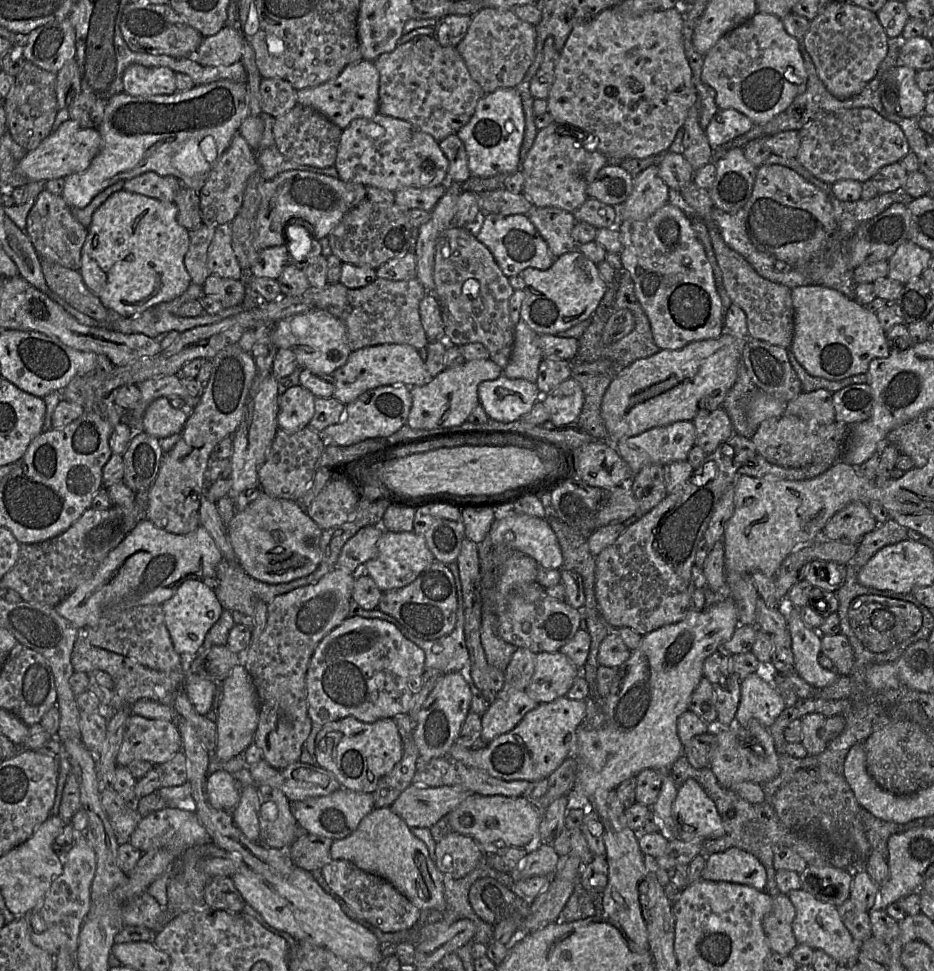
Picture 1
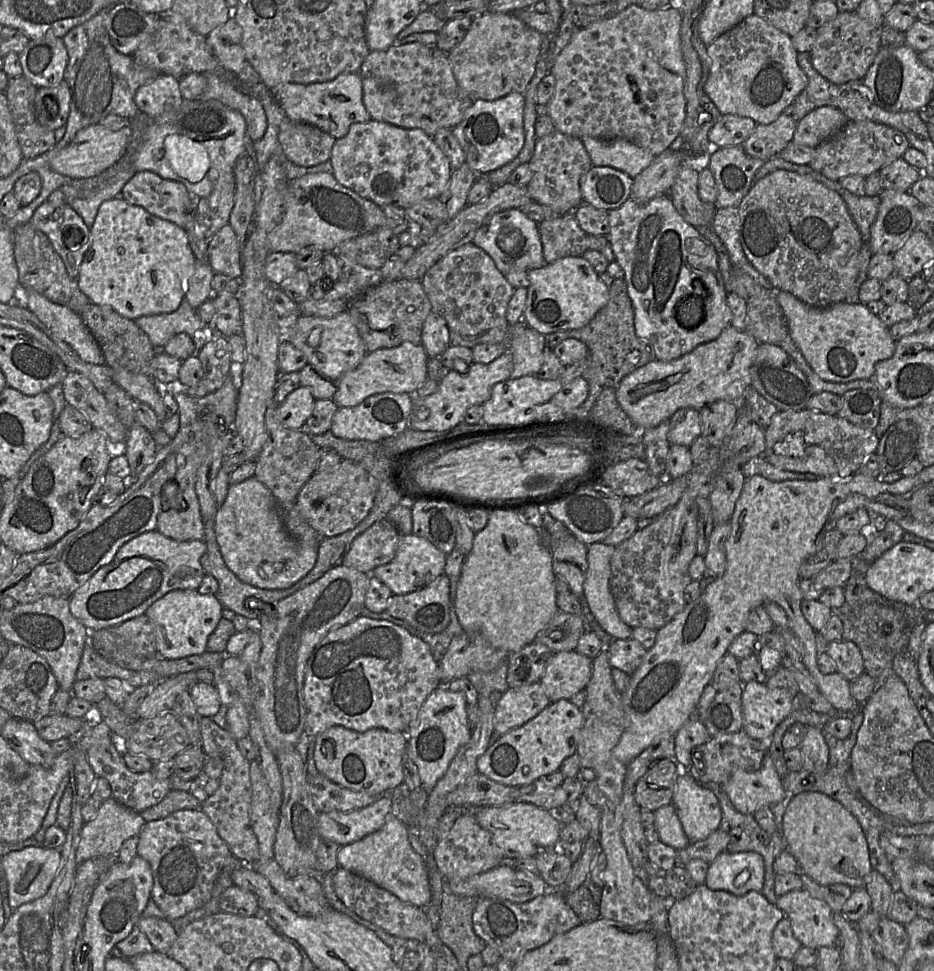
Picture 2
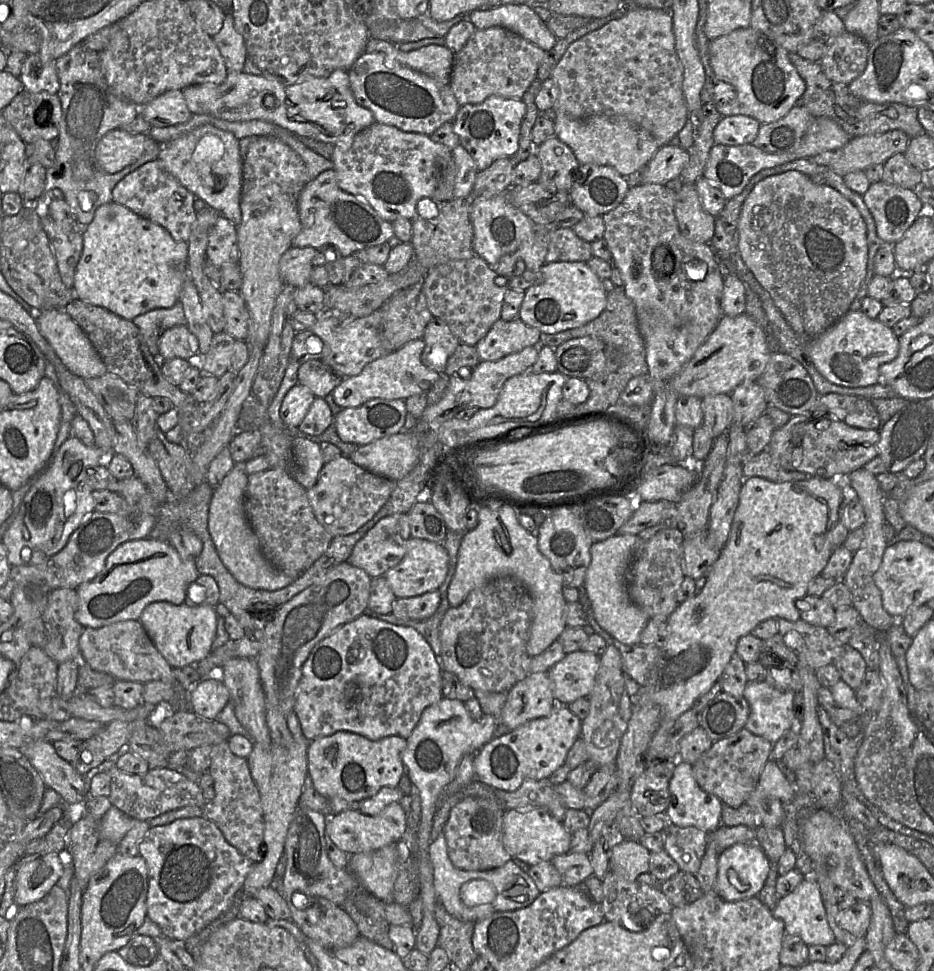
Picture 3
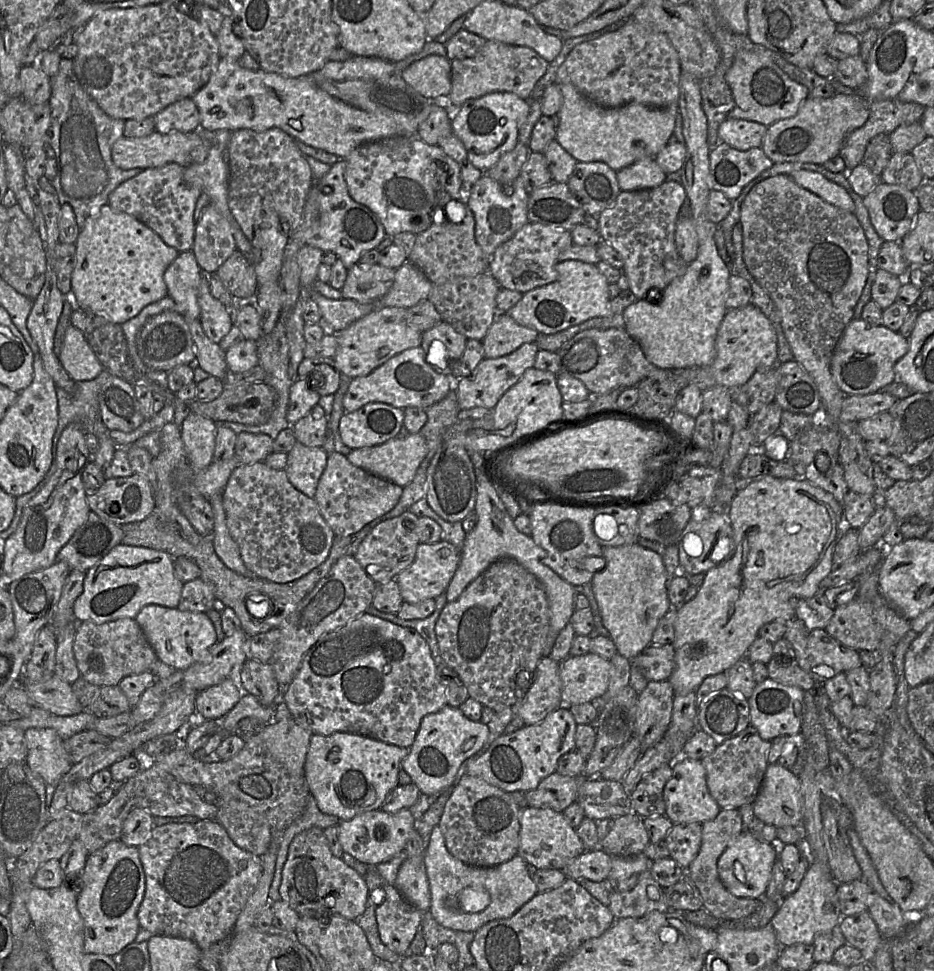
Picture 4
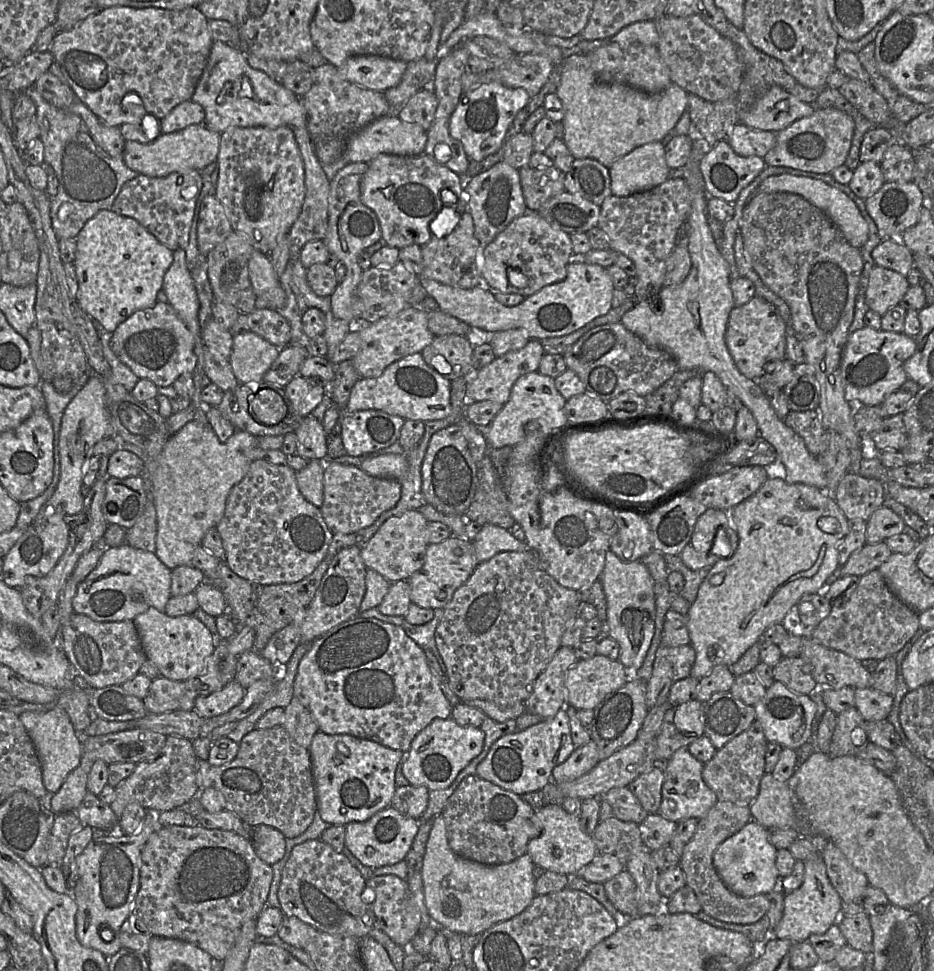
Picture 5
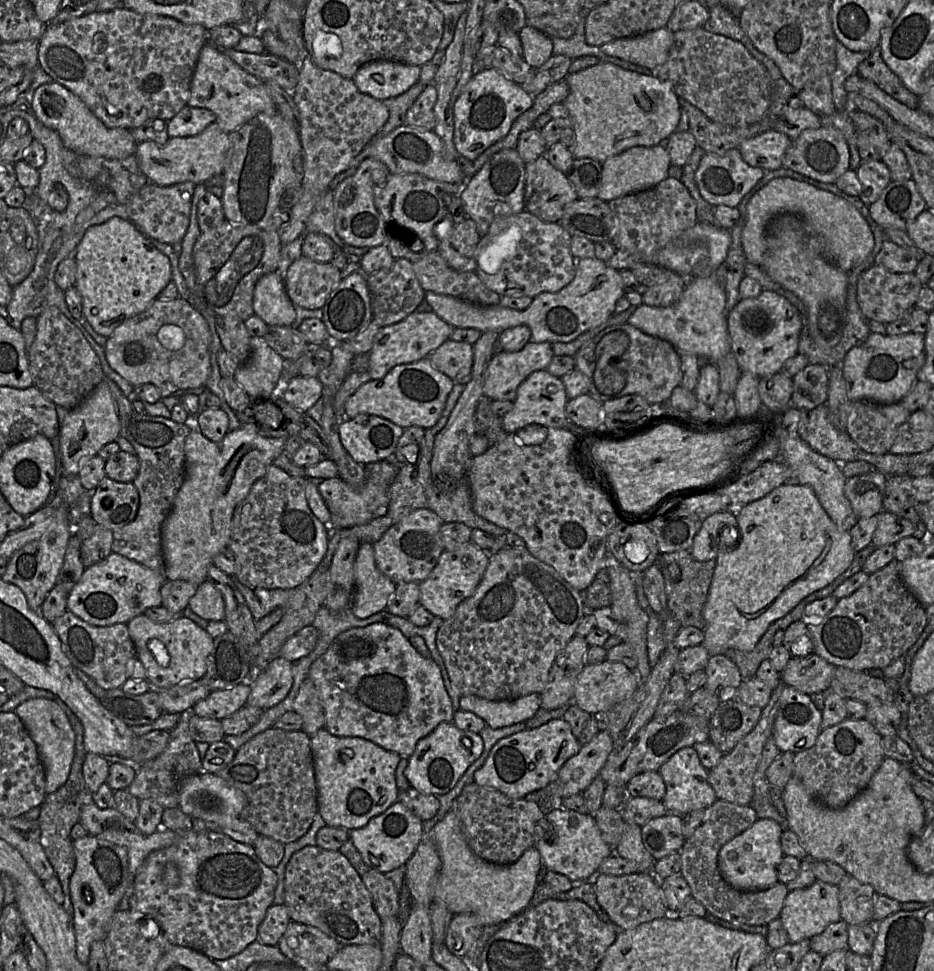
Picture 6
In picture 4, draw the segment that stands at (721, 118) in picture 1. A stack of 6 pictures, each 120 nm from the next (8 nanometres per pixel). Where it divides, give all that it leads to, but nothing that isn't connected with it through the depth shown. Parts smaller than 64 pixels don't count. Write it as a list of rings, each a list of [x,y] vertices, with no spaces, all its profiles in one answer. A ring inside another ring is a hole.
[[[728,117],[718,128],[718,139],[739,151],[746,151],[762,146],[767,129],[758,122]]]

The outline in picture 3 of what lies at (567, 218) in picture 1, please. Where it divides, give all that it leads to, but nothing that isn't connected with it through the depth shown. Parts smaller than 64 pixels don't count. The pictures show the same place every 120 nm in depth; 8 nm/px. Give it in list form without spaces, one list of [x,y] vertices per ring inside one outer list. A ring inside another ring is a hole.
[[[572,228],[550,229],[546,263],[587,263],[592,257],[591,243],[578,237]]]

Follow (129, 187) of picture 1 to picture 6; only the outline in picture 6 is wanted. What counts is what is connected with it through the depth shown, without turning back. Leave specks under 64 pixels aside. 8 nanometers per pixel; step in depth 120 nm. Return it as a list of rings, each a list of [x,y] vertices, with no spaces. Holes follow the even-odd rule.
[[[149,181],[129,200],[127,205],[128,220],[149,239],[170,245],[181,243],[189,226],[195,187],[196,184],[191,181],[170,186],[158,186]]]

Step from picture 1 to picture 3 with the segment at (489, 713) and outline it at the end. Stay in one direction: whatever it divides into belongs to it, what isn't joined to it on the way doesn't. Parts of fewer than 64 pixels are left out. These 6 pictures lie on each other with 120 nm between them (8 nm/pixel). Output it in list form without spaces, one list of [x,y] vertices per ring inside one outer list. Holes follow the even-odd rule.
[[[548,672],[529,673],[508,692],[499,722],[510,730],[546,717],[556,704]]]

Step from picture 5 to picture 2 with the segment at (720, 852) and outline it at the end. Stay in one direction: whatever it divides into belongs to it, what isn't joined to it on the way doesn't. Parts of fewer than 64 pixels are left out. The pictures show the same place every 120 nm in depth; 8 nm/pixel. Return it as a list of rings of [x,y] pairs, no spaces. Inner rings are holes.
[[[724,851],[709,864],[705,884],[711,890],[724,890],[737,896],[745,895],[749,891],[761,892],[764,885],[764,859],[756,852]]]

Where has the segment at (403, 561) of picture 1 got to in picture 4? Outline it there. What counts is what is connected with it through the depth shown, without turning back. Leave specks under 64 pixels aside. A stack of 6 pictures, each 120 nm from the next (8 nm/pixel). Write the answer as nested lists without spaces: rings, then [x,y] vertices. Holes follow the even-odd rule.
[[[445,540],[436,543],[420,543],[413,563],[394,578],[403,601],[417,604],[426,599],[436,599],[446,591],[459,566],[460,553],[457,547]]]

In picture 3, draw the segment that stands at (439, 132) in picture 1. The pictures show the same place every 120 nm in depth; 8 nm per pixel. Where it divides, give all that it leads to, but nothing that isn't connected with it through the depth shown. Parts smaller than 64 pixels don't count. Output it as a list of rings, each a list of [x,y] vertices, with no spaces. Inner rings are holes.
[[[382,52],[362,54],[348,74],[357,103],[369,109],[377,122],[405,132],[431,135],[444,123],[453,122],[461,107],[450,84],[441,83]]]

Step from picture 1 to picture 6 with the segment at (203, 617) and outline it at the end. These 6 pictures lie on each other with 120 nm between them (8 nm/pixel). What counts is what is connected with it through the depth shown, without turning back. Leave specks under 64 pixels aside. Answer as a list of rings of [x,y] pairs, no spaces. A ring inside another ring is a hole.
[[[142,614],[132,618],[127,627],[135,646],[136,658],[144,665],[152,689],[161,690],[199,680],[206,673],[214,638],[189,618],[176,616],[170,622],[158,623]]]

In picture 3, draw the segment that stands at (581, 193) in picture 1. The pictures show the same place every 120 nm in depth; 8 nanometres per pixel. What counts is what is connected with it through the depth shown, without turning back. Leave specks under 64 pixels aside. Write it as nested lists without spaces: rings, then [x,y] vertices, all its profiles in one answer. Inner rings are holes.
[[[552,136],[537,146],[535,153],[541,162],[541,174],[537,182],[552,193],[570,193],[573,176],[580,166],[571,148],[557,136]]]

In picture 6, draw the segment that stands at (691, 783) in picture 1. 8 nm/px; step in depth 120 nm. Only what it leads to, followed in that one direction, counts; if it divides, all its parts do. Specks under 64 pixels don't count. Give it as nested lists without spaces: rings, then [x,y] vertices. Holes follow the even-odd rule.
[[[692,746],[678,750],[658,771],[666,785],[666,794],[661,801],[670,814],[684,815],[694,810],[707,809],[717,800],[715,791],[708,781],[709,770],[701,764]]]

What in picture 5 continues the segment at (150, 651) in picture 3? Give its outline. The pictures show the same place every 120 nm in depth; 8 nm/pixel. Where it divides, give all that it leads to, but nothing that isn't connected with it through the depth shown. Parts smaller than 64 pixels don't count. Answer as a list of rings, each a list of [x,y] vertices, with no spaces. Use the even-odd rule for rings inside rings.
[[[75,612],[69,621],[61,626],[60,638],[61,648],[73,666],[75,674],[83,677],[92,688],[122,685],[138,674],[141,665],[147,660],[133,620],[100,622]]]

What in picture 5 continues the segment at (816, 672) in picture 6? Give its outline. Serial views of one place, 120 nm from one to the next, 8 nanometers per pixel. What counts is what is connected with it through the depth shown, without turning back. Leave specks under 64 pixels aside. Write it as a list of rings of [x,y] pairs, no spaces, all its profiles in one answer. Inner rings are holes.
[[[801,656],[783,657],[773,667],[773,677],[775,681],[783,683],[789,690],[798,694],[810,695],[819,689],[818,683],[811,675],[809,663]]]

